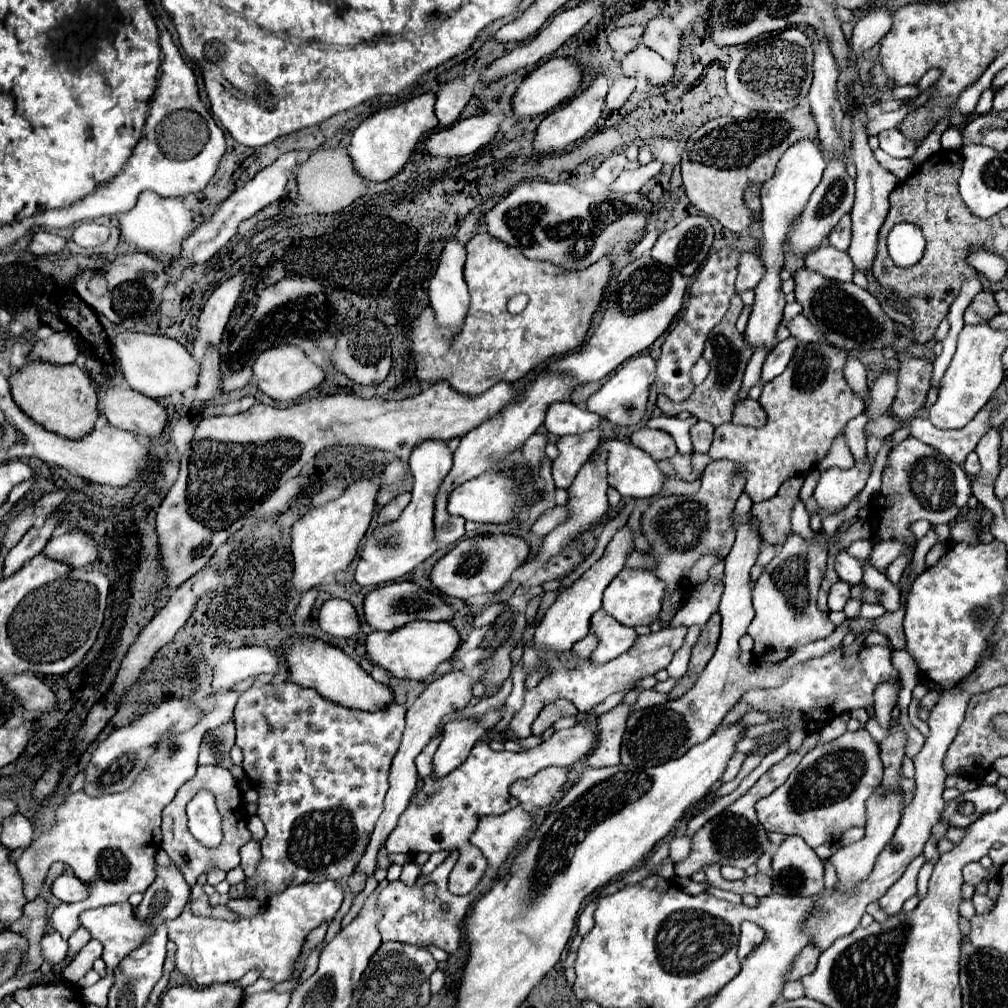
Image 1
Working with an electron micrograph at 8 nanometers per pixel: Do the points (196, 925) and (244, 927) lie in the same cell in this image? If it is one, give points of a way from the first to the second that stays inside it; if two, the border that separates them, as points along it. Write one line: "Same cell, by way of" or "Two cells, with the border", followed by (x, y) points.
Same cell, by way of (220, 923)

